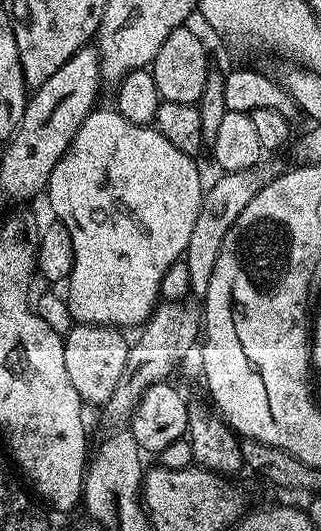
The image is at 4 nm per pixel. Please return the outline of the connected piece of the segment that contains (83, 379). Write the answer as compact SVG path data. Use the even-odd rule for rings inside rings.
M74 324L65 334L63 340L63 364L67 366L67 375L71 379L71 387L79 391L82 402L86 406L104 406L111 399L115 387L119 387L119 379L127 367L127 355L130 342L120 328L107 325Z

